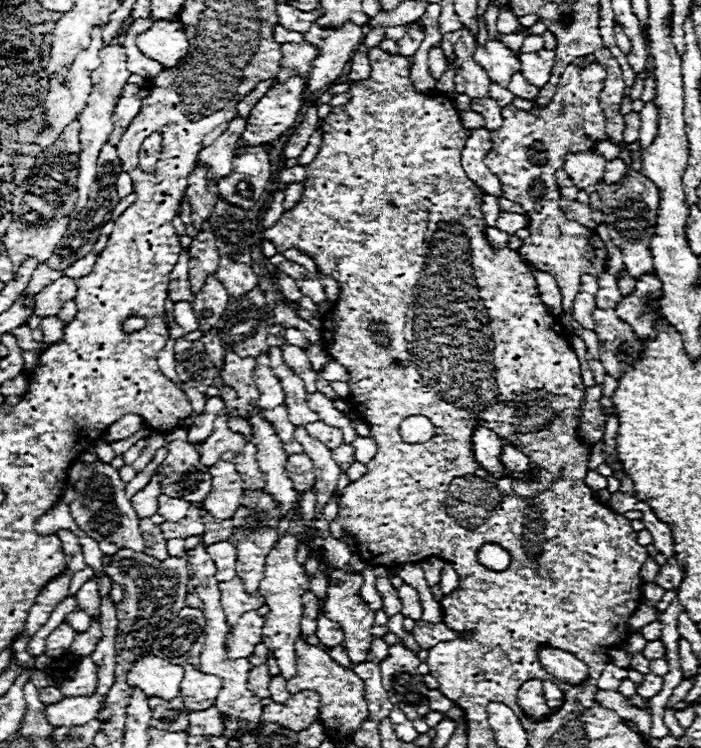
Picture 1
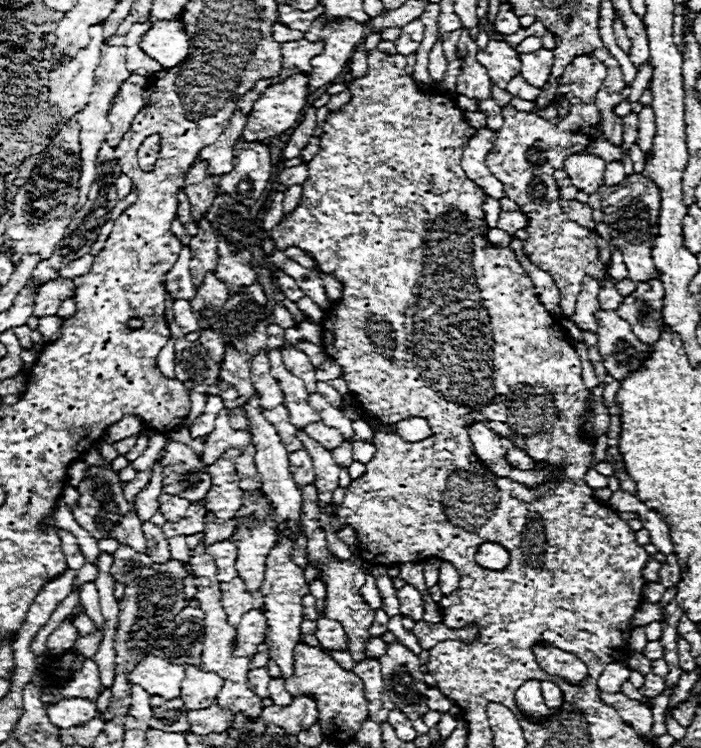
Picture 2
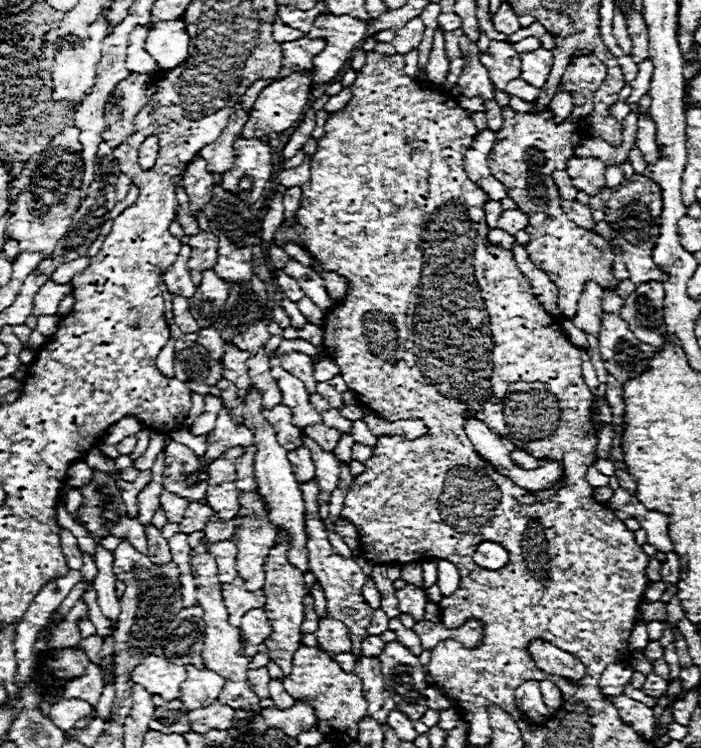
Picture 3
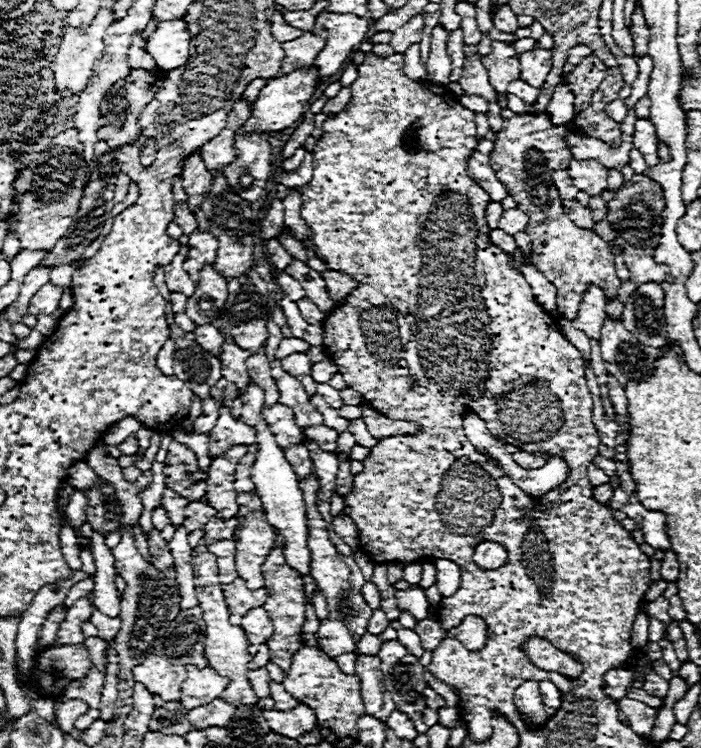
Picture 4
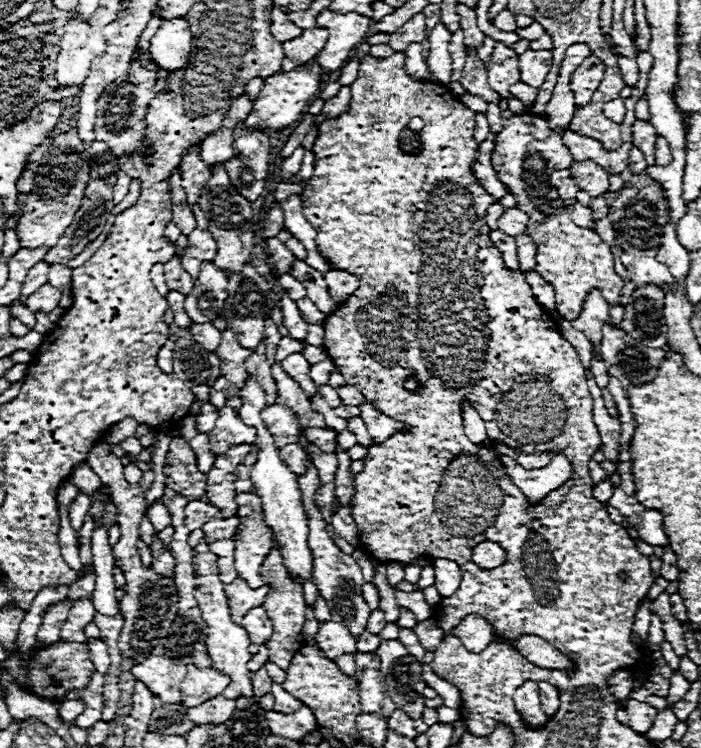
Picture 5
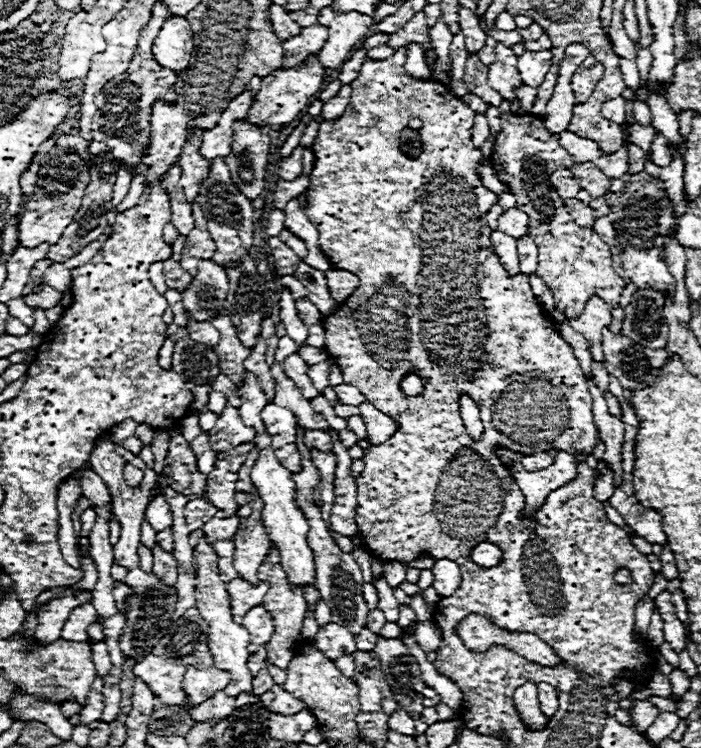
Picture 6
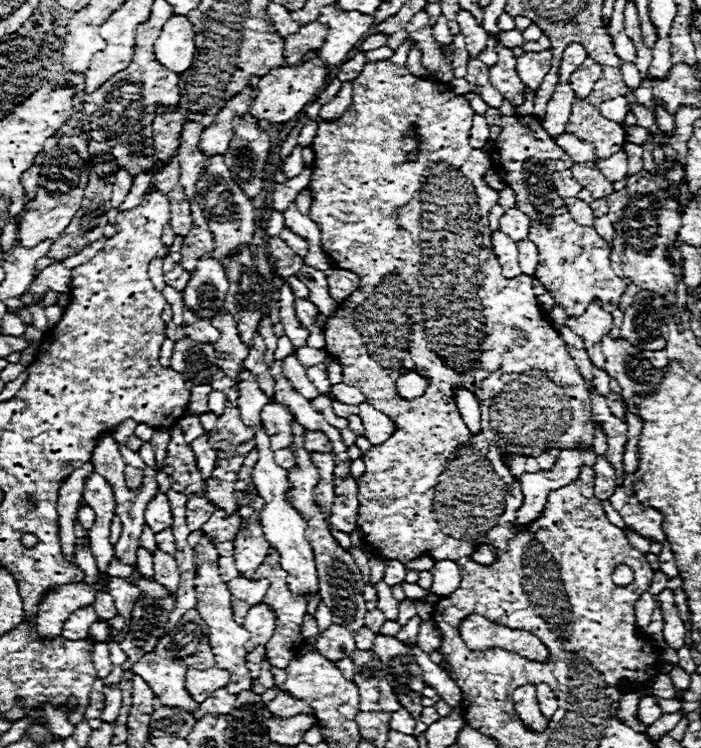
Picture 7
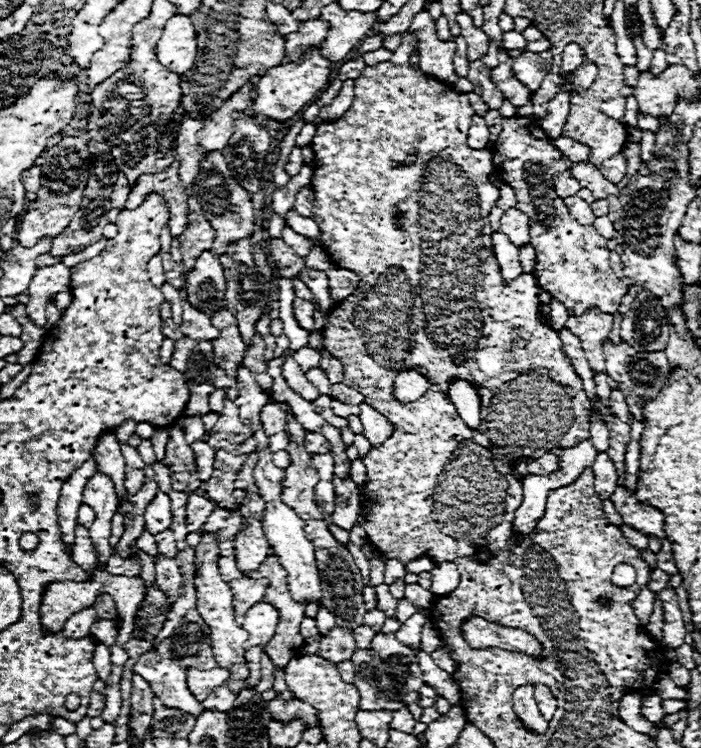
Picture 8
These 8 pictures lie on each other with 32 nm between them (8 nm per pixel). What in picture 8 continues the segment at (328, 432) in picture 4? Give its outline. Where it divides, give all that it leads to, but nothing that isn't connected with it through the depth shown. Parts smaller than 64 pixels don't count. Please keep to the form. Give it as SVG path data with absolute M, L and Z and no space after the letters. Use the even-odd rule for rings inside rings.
M306 432L304 450L306 450L308 454L316 454L316 452L326 454L326 452L330 452L330 444L324 440L324 436L320 436L320 434L316 434L316 432Z

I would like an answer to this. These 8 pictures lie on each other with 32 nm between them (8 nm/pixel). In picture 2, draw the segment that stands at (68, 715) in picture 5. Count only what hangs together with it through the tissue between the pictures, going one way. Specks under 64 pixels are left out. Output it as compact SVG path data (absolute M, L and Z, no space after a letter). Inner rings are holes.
M62 698L48 708L48 718L58 728L72 728L80 722L92 720L94 716L98 716L96 702L84 698Z

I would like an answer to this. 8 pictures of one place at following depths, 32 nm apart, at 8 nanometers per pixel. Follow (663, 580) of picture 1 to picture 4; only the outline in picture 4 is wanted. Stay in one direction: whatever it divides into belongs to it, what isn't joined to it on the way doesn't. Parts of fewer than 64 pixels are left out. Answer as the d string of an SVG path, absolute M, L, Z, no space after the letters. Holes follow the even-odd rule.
M668 550L668 552L664 554L660 574L662 574L662 578L664 578L664 580L668 580L668 582L674 582L672 578L674 578L674 576L678 576L678 560L676 560L676 554L674 554L672 550Z

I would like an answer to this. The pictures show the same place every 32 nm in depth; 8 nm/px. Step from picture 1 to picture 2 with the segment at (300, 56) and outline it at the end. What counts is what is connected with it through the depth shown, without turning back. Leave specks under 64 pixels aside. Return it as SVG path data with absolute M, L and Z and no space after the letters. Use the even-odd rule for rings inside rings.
M306 38L298 40L298 42L284 42L282 44L282 64L284 68L280 70L280 80L296 74L296 72L310 72L312 64L310 60L324 48L322 42L310 42Z

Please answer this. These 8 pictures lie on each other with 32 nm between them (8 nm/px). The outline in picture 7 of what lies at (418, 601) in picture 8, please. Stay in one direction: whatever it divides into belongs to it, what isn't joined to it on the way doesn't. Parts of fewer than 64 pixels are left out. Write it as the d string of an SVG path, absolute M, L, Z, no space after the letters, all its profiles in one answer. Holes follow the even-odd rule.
M402 582L402 588L406 592L406 598L408 600L424 600L428 596L428 592L424 592L418 584L408 584L408 582Z

